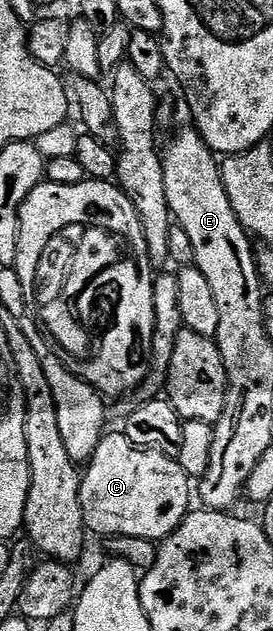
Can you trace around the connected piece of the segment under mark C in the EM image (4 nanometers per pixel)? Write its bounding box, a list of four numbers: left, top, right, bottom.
[79,431,191,543]

